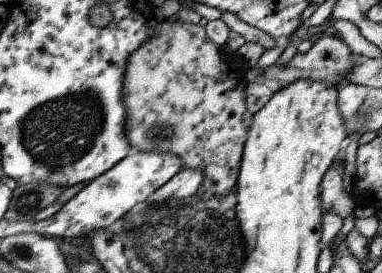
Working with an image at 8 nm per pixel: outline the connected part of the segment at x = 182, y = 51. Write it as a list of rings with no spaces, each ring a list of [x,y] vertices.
[[[162,21],[153,29],[151,38],[141,43],[126,59],[124,66],[124,73],[121,85],[121,102],[125,107],[125,134],[130,147],[136,147],[138,152],[158,152],[158,153],[171,153],[175,155],[181,163],[181,167],[190,169],[198,169],[201,172],[201,182],[194,195],[198,200],[209,200],[210,198],[221,198],[228,193],[231,188],[235,187],[237,178],[239,161],[241,160],[241,151],[243,143],[245,142],[248,128],[250,127],[253,119],[253,114],[248,112],[244,106],[244,87],[247,86],[247,71],[249,69],[242,59],[227,58],[227,56],[235,56],[225,48],[225,45],[220,47],[214,44],[207,36],[205,28],[197,23],[189,24],[186,22],[168,22]]]

